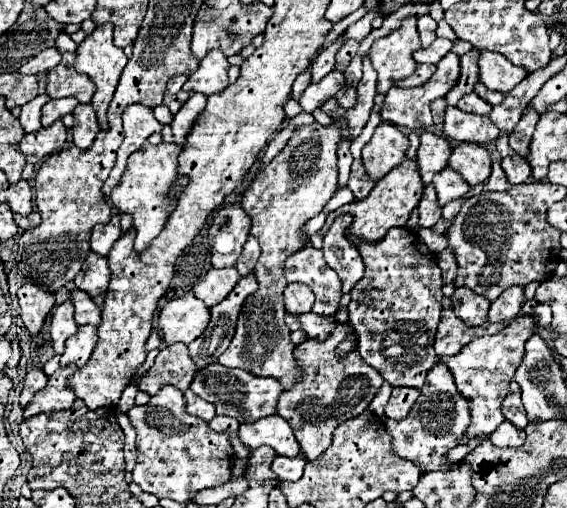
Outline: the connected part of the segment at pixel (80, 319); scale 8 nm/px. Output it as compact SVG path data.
M73 289L69 295L73 307L75 307L75 323L77 325L99 325L99 317L101 317L101 309L93 303L93 299L89 299L87 293L81 293L81 289Z

